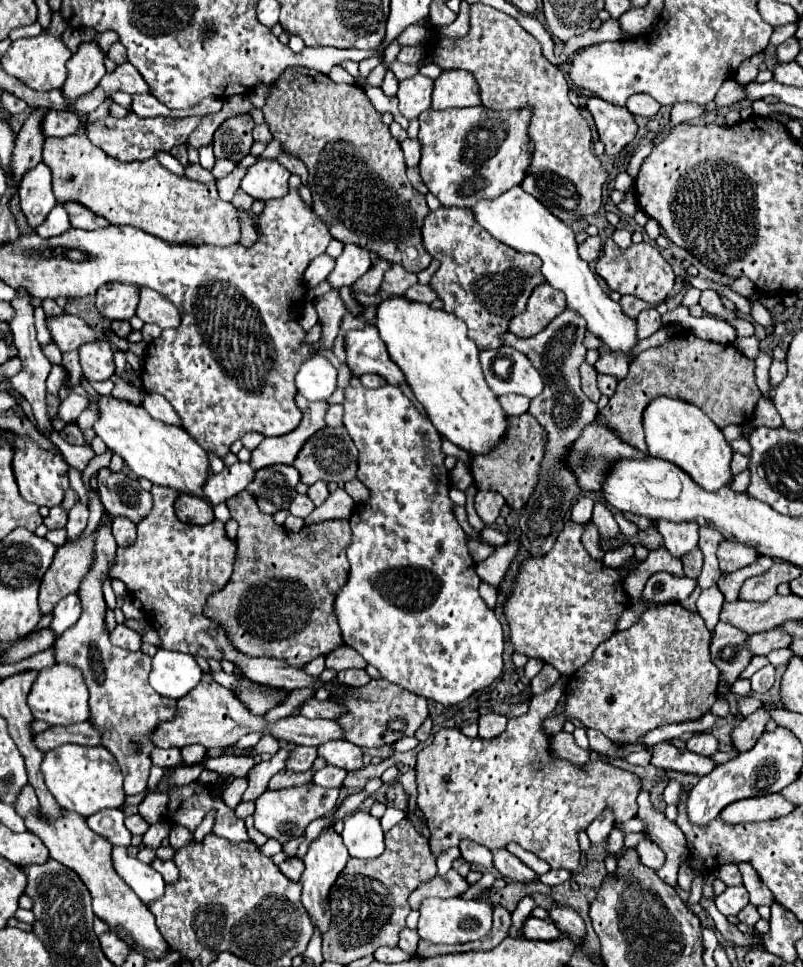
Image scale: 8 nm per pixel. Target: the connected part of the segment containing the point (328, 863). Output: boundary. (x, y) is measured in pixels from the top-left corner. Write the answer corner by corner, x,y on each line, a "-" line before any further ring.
325,828
321,832
321,836
309,846
309,852
305,854
303,862
305,862
305,870
303,870
303,876
301,876
301,886
303,886
303,892
301,892
301,904
303,908
307,910
309,918
313,920
311,924
321,932
325,934
327,928
329,928
329,922
331,922
331,908
329,908
329,890
331,886
335,884
339,872
345,868
349,860
349,852
343,844
343,838
339,834
335,834
333,828

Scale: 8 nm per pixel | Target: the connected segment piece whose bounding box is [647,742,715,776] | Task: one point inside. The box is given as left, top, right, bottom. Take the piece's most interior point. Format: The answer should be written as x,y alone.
663,755

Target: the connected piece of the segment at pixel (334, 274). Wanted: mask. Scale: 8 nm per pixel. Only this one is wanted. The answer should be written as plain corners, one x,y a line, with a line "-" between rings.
347,244
343,248
343,254
335,260
335,268
331,270
331,276
327,276
327,282
331,288
343,288
355,284
357,278
361,278
371,268
371,252
357,244

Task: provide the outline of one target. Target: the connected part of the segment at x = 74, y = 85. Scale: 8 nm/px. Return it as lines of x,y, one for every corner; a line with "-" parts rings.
83,42
79,46
79,50
67,62
69,78
61,88
65,100
73,102
99,84
99,80
105,76
103,60
105,54
97,48
95,42

